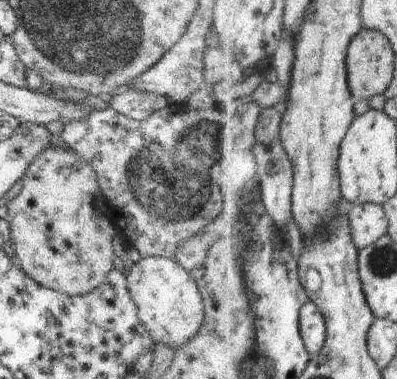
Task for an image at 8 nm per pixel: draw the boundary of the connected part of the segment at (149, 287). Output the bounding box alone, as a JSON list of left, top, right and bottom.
[125,257,211,350]

